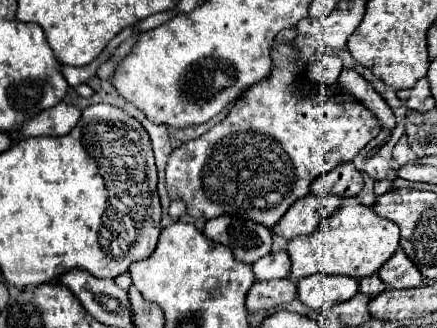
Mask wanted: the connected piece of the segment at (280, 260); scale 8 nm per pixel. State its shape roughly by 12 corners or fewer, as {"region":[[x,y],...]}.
{"region":[[270,252],[252,264],[256,280],[290,276],[286,252]]}

